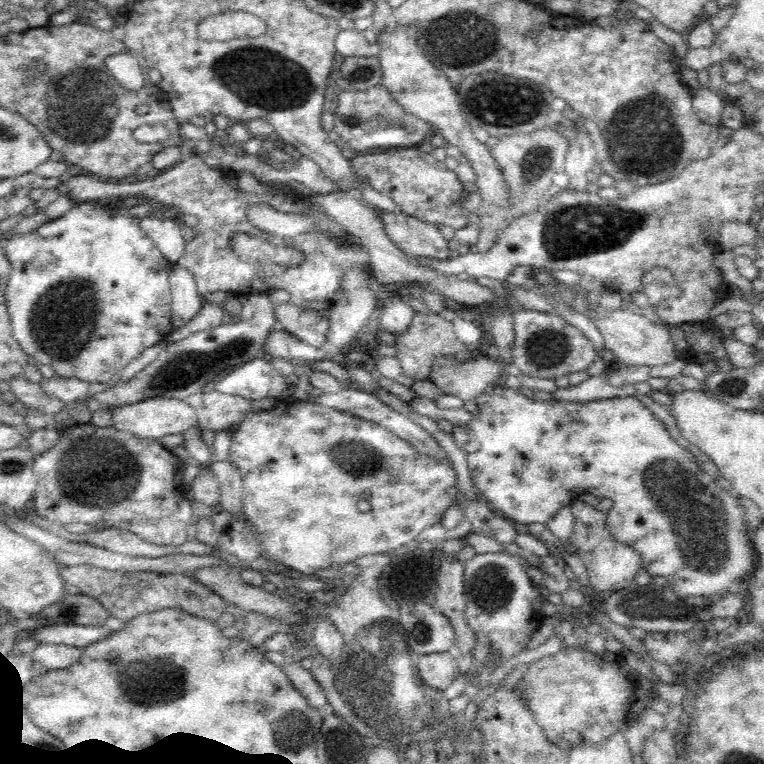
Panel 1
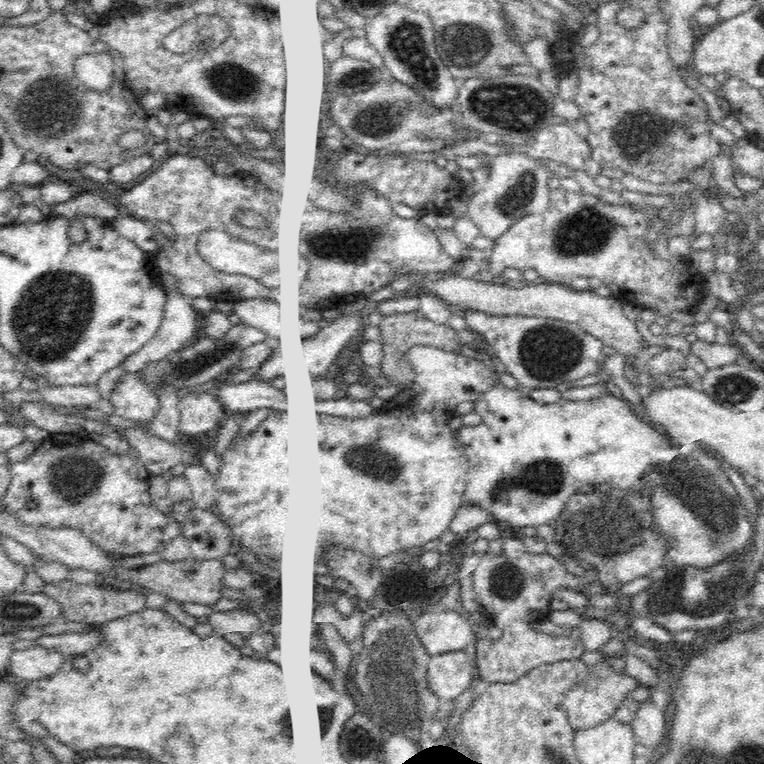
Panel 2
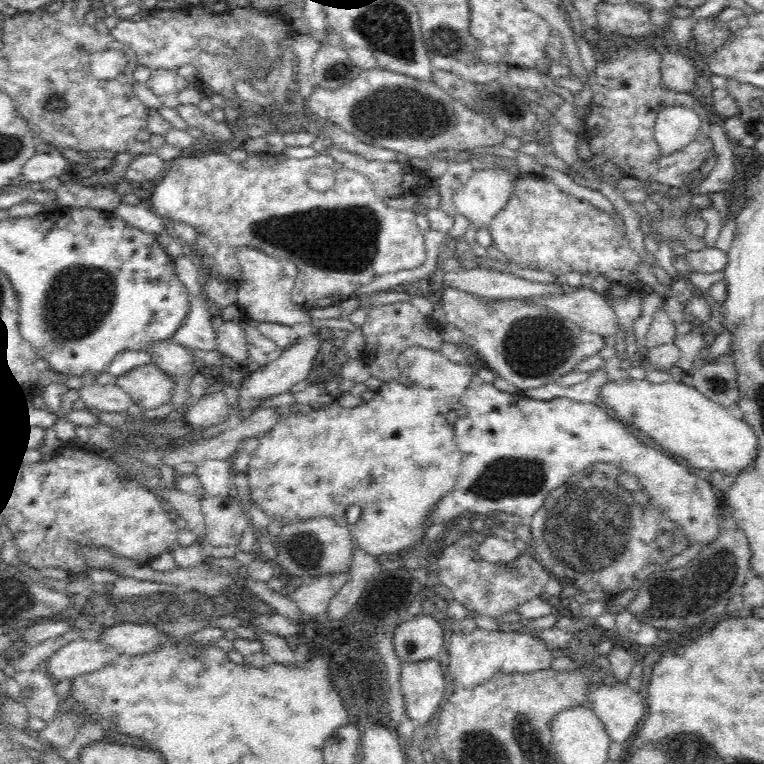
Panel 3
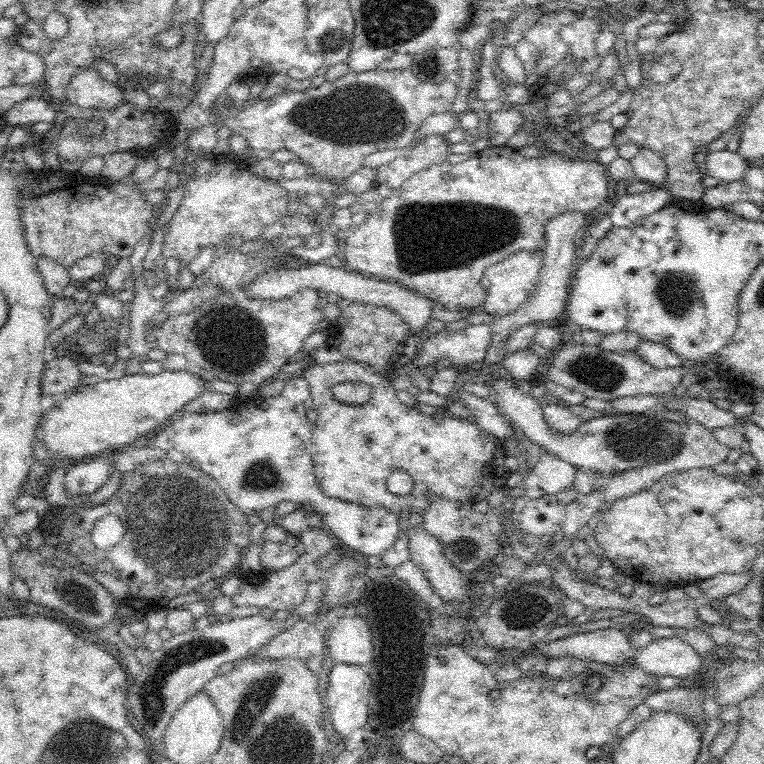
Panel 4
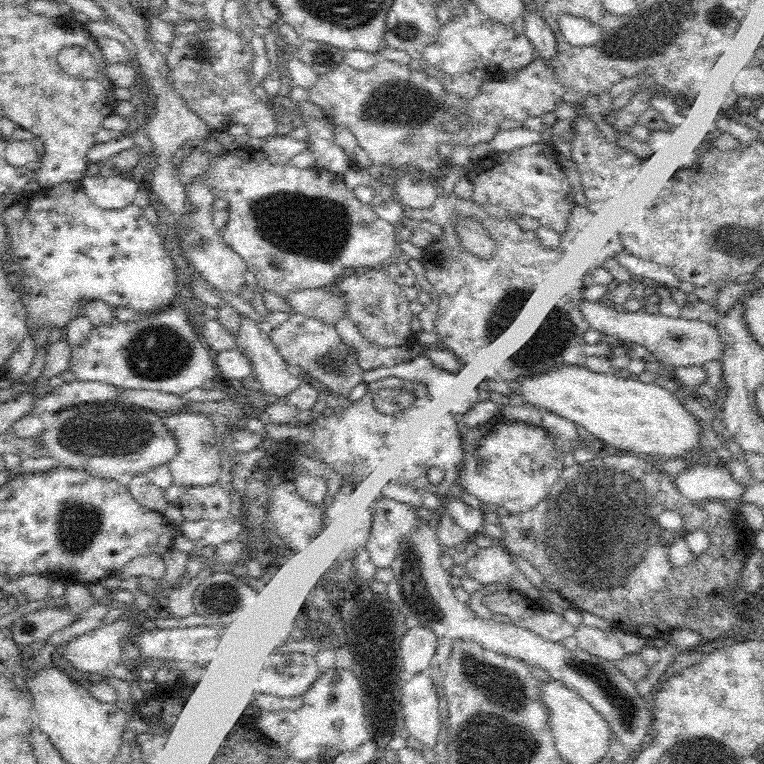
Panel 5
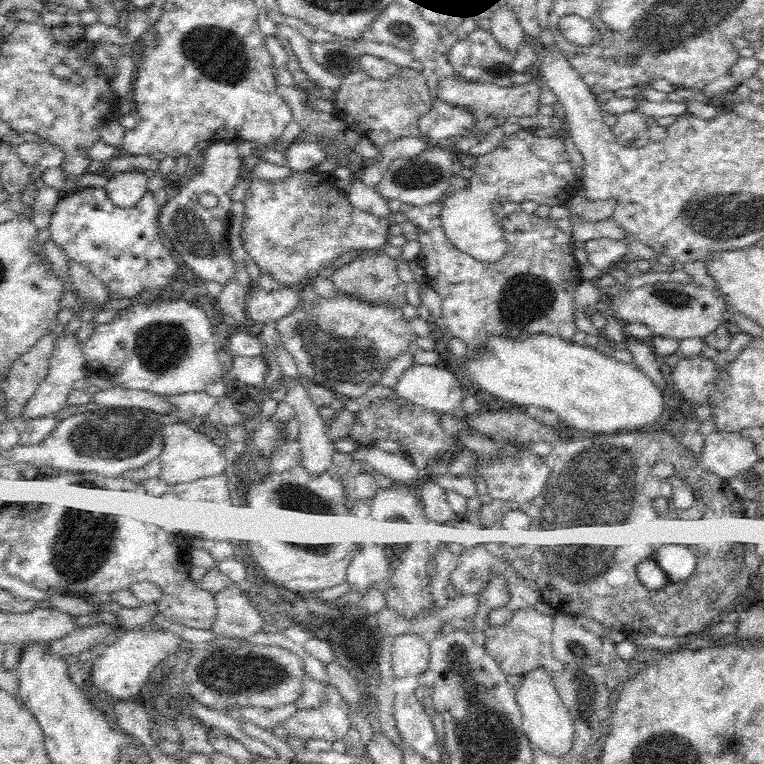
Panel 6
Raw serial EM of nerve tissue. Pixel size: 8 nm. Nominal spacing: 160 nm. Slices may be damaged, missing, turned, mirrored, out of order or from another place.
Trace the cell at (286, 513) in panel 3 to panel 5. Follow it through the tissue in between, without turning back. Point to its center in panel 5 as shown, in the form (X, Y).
(359, 442)

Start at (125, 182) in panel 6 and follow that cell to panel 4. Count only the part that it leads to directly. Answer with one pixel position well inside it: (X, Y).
(630, 210)

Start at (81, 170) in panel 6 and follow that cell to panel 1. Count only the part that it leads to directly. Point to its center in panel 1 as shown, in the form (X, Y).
(79, 109)

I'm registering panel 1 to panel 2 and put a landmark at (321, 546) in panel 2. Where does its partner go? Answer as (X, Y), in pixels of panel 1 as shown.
(314, 542)

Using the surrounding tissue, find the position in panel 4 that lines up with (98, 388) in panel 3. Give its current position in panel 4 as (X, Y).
(665, 388)

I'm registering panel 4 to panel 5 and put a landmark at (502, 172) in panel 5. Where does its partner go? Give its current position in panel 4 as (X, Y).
(253, 178)

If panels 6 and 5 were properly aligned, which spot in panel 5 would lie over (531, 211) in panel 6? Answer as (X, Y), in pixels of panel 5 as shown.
(522, 219)

